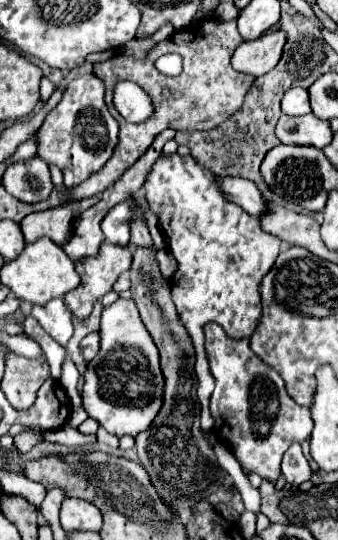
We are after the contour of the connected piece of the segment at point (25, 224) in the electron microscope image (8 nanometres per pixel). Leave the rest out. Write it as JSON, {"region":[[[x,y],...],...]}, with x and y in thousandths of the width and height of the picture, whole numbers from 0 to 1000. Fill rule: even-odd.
{"region":[[[284,363],[237,370],[237,374],[195,374],[183,381],[130,389],[130,393],[101,393],[83,396],[65,411],[65,433],[77,441],[77,448],[107,448],[118,437],[142,437],[154,448],[166,452],[189,452],[201,448],[207,433],[213,433],[213,411],[225,407],[225,400],[249,389],[266,385],[272,378],[284,378]]]}

